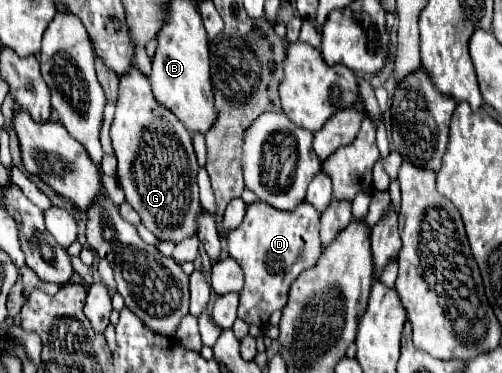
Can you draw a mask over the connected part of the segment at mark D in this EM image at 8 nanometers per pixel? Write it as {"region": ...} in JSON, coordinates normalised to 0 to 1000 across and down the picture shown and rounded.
{"region":[[[518,534],[494,550],[490,576],[470,619],[450,625],[454,678],[478,705],[490,743],[474,812],[478,855],[526,877],[534,866],[534,850],[550,828],[562,828],[570,818],[574,780],[586,748],[606,721],[622,716],[641,678],[633,609],[637,576],[610,539],[602,539],[586,566],[554,566],[534,544],[522,544]]]}

